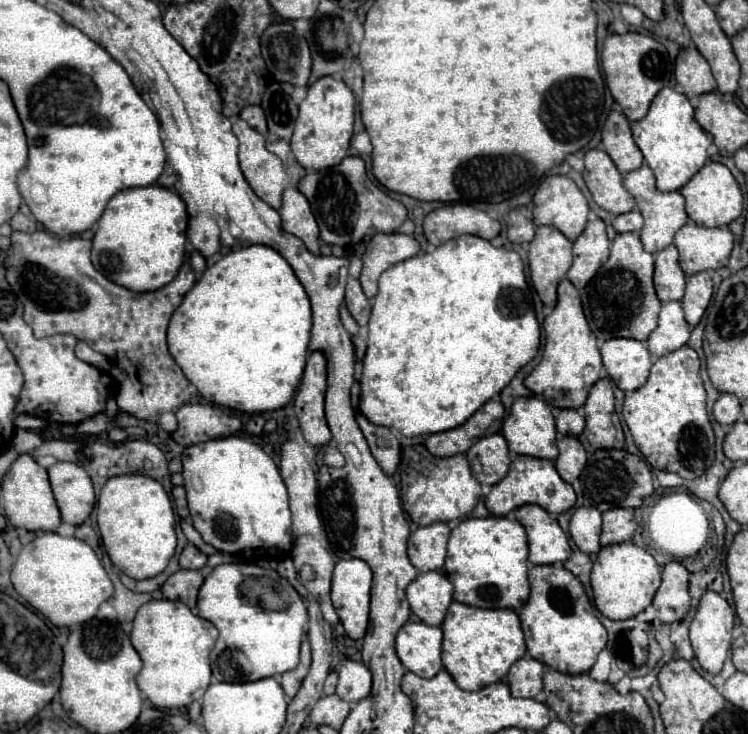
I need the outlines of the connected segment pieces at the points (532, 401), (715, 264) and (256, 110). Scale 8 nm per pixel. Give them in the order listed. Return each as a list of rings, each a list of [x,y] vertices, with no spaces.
[[[518,396],[514,400],[510,412],[504,418],[502,434],[504,434],[504,438],[508,442],[508,448],[512,452],[534,456],[534,458],[550,458],[550,460],[558,456],[558,448],[554,444],[554,438],[556,438],[554,416],[552,416],[550,405],[542,396]]]
[[[688,222],[674,236],[678,248],[678,264],[684,274],[714,270],[728,264],[732,252],[732,232],[728,226],[704,228],[700,224]]]
[[[246,106],[240,114],[252,128],[256,128],[260,134],[266,134],[266,120],[264,120],[264,114],[262,114],[262,108],[260,106]]]

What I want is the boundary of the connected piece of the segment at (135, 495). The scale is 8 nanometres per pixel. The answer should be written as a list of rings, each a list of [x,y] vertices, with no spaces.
[[[116,476],[102,488],[97,501],[97,543],[102,545],[117,572],[134,580],[154,578],[168,566],[176,550],[175,515],[171,498],[160,482],[148,476]]]

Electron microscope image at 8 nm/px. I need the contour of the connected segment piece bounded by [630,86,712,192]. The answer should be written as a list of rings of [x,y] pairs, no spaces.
[[[662,88],[652,104],[648,114],[642,120],[630,122],[632,138],[638,150],[644,156],[644,162],[652,168],[656,176],[656,188],[660,190],[680,190],[706,162],[706,148],[712,144],[712,138],[694,122],[694,108],[688,98],[674,88]]]

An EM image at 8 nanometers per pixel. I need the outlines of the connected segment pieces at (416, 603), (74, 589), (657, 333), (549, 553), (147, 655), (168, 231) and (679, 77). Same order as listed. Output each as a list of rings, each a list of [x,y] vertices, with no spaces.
[[[420,572],[406,588],[412,612],[426,624],[440,626],[452,602],[452,582],[444,572]]]
[[[42,532],[22,546],[20,554],[14,558],[12,586],[56,626],[72,626],[90,620],[100,602],[108,600],[114,590],[94,550],[84,540],[60,536],[58,532]]]
[[[664,302],[658,314],[658,328],[648,336],[646,344],[652,356],[664,356],[686,346],[690,326],[684,320],[680,302]]]
[[[524,504],[514,512],[514,516],[526,530],[530,546],[528,560],[532,564],[554,564],[570,558],[572,548],[566,540],[566,534],[550,512],[538,504]]]
[[[152,600],[144,604],[136,614],[130,634],[132,646],[144,662],[138,674],[138,688],[156,708],[182,708],[200,700],[212,682],[210,650],[216,638],[216,628],[208,620],[192,614],[184,602]]]
[[[160,186],[118,192],[106,206],[92,240],[92,264],[108,280],[134,292],[166,286],[178,272],[185,252],[188,215],[174,190]]]
[[[680,48],[676,56],[674,76],[686,96],[698,96],[716,88],[710,64],[696,48]]]

